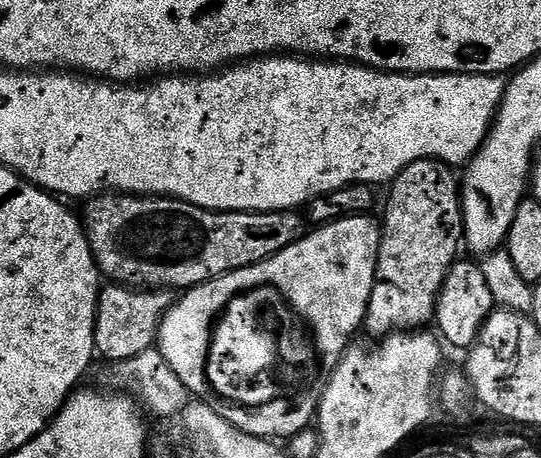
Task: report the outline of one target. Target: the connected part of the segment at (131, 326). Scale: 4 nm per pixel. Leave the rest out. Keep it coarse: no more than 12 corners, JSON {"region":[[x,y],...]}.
{"region":[[113,282],[98,296],[97,355],[155,347],[171,297]]}

